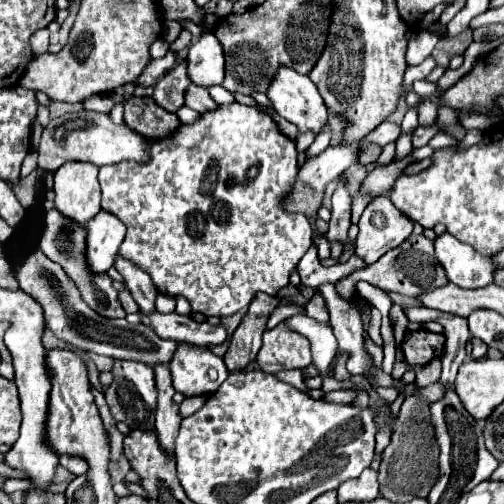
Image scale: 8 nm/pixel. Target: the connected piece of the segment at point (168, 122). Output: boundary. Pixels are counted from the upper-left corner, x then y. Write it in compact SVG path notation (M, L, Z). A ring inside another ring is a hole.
M150 96L128 98L124 102L124 122L128 128L140 132L144 138L158 140L180 126L176 114L160 108Z

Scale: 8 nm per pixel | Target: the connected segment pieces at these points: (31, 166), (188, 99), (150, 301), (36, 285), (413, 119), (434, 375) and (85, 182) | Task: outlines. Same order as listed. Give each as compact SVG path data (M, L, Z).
M31 150L24 159L20 171L20 179L28 176L34 170L38 168L38 153L35 150Z
M190 84L186 94L184 94L184 104L196 112L208 112L216 108L216 102L210 98L206 88L200 88L196 84Z
M118 256L118 260L116 260L116 268L118 268L118 272L122 274L124 284L126 284L126 288L130 290L132 298L134 298L136 304L140 306L140 312L144 312L144 314L154 314L154 312L156 312L154 302L156 302L156 294L158 294L158 292L156 292L156 288L154 288L154 284L152 284L150 276L148 276L146 272L142 272L140 268L136 268L134 264L128 264L128 260L124 260L124 258L120 258L120 256Z
M34 250L34 254L16 260L16 280L24 292L28 292L42 308L46 316L46 326L56 334L58 340L86 350L96 352L110 358L124 358L124 360L140 360L148 366L154 364L168 364L176 342L160 338L150 326L146 324L130 324L124 318L102 318L98 316L88 304L84 304L76 284L66 276L60 264L52 262L44 252Z
M416 108L407 111L401 124L401 135L413 132L419 126L418 112Z
M432 358L428 364L420 366L416 372L416 384L418 386L428 386L438 382L440 378L440 358Z
M66 162L54 172L54 206L80 224L100 210L98 166L90 162Z

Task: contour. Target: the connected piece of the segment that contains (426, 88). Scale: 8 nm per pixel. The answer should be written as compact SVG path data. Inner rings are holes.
M418 80L413 83L413 91L416 92L419 97L420 101L415 107L426 100L430 100L432 94L437 90L437 84L428 82L426 80Z

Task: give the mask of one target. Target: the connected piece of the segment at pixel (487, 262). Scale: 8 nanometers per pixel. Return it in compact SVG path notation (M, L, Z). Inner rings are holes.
M438 234L434 238L434 252L452 284L460 288L480 288L492 282L496 270L492 258L476 254L468 244L462 244L452 234Z

